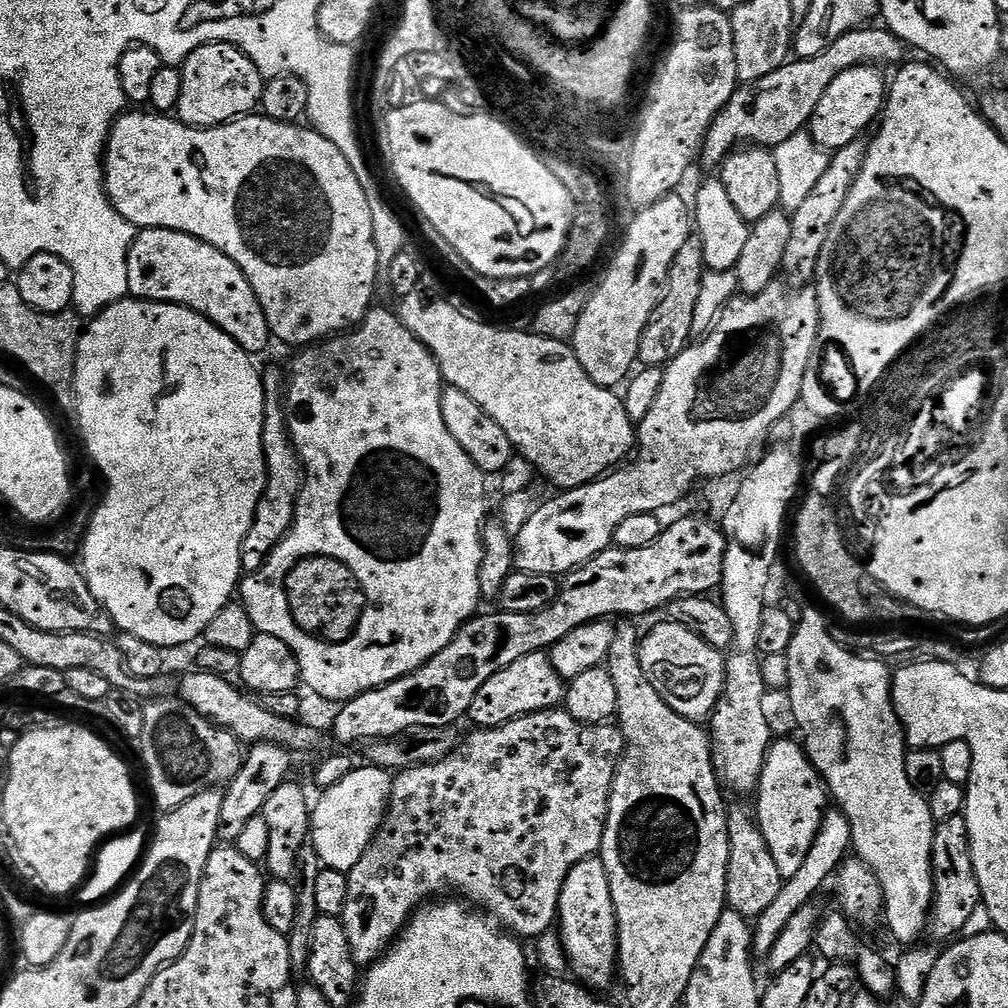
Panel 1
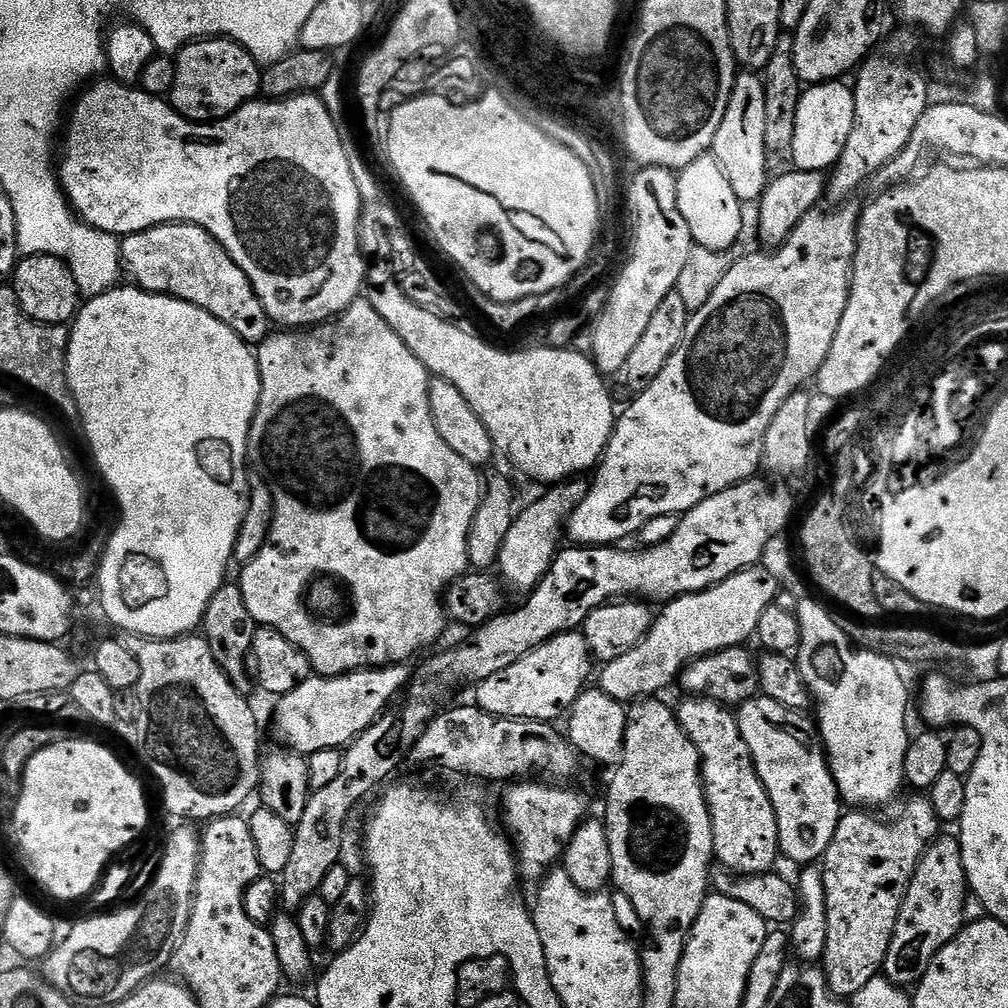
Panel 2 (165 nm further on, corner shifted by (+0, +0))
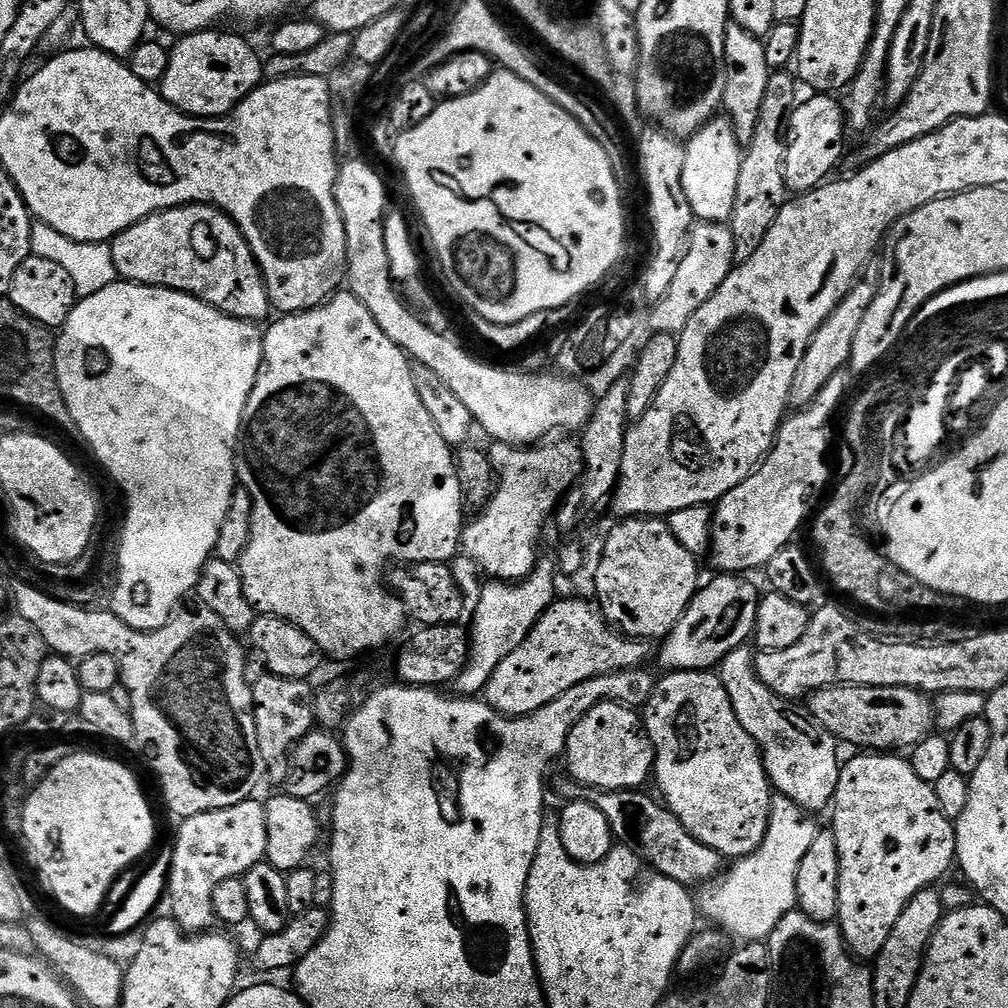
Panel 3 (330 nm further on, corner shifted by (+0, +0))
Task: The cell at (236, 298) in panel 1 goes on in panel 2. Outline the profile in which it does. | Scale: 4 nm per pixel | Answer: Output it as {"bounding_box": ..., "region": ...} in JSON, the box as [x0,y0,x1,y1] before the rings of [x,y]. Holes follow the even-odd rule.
{"bounding_box":[120,224,270,346],"region":[[[160,224],[157,228],[147,228],[145,232],[136,232],[132,236],[123,237],[120,245],[120,266],[123,275],[125,277],[129,276],[129,278],[132,279],[129,281],[131,281],[135,287],[141,288],[143,292],[154,292],[157,296],[173,296],[176,300],[184,300],[187,304],[198,306],[206,314],[218,318],[218,322],[230,326],[230,330],[234,330],[234,334],[241,336],[245,344],[249,346],[259,345],[260,341],[268,339],[270,335],[270,321],[266,310],[262,306],[262,302],[258,298],[258,294],[254,290],[254,286],[246,278],[246,274],[242,274],[242,270],[236,265],[234,258],[230,258],[230,254],[226,254],[226,250],[205,228],[199,228],[193,224]]]}

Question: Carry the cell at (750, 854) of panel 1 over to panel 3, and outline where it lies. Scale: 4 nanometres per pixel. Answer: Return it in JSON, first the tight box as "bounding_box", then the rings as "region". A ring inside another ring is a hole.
{"bounding_box":[642,670,774,858],"region":[[[672,670],[664,675],[668,676],[662,677],[661,680],[659,677],[653,683],[650,698],[642,709],[644,731],[648,733],[650,742],[653,748],[656,749],[654,784],[656,780],[657,786],[660,787],[661,793],[659,792],[659,795],[662,797],[666,807],[682,822],[684,829],[690,834],[694,834],[694,838],[698,838],[698,842],[710,846],[710,850],[714,850],[718,855],[725,858],[749,856],[754,850],[758,850],[758,846],[762,846],[762,838],[766,838],[766,830],[770,822],[772,802],[774,799],[774,789],[768,783],[768,775],[764,769],[764,757],[761,750],[754,742],[754,738],[750,738],[750,734],[746,734],[742,722],[738,722],[738,714],[734,714],[734,706],[730,702],[730,694],[726,694],[726,686],[722,686],[719,675],[715,671],[697,670],[686,672],[683,670]]]}

